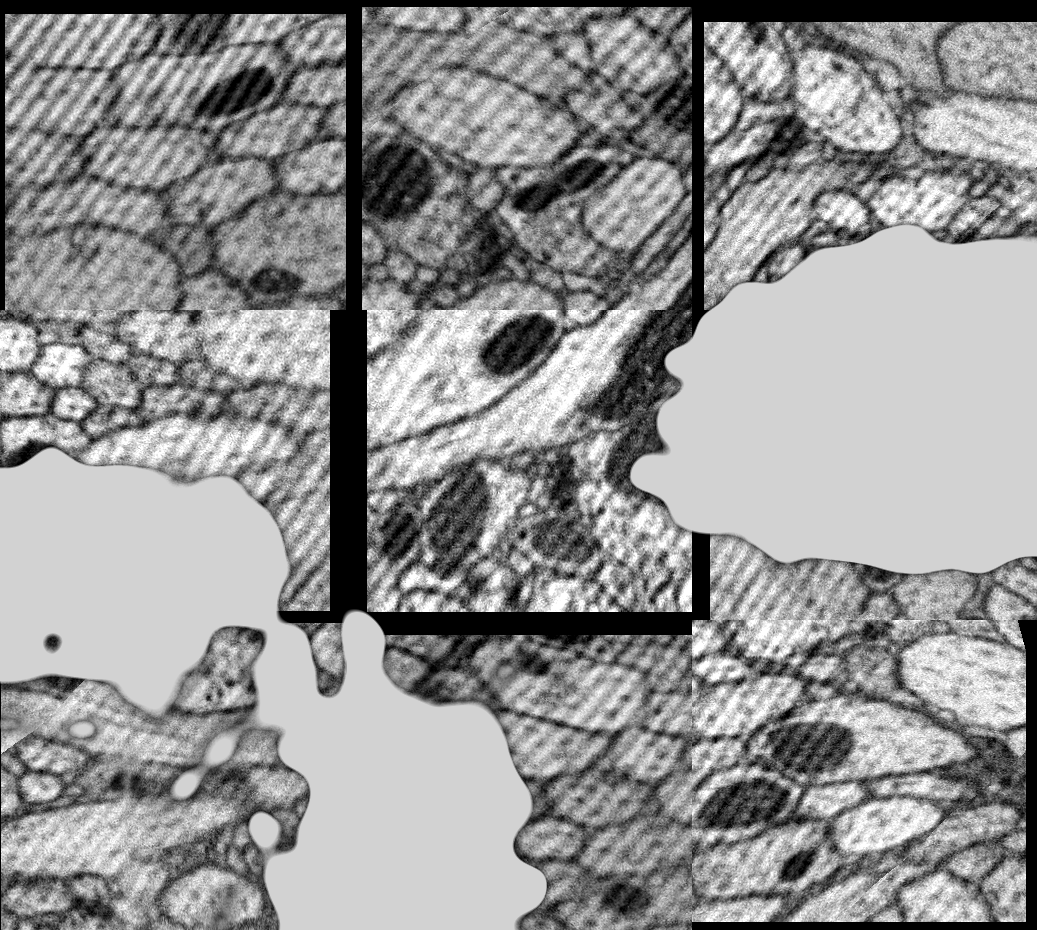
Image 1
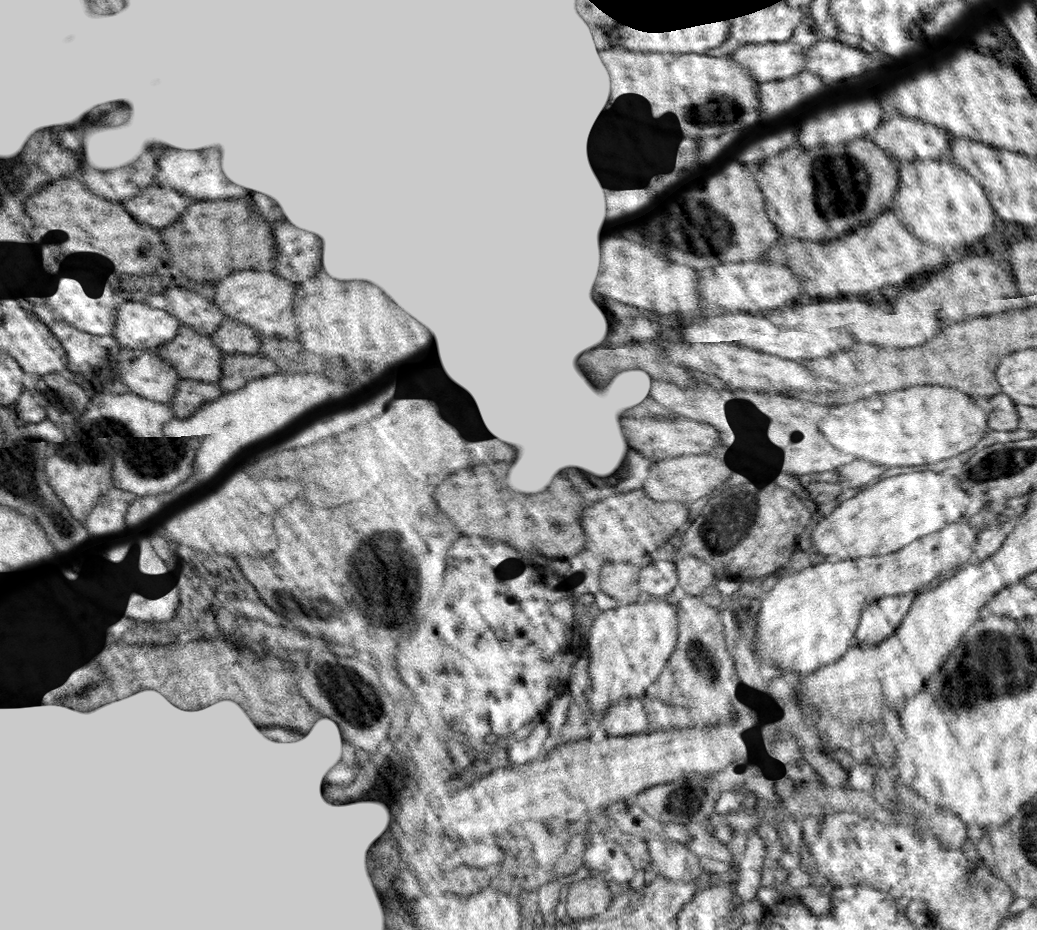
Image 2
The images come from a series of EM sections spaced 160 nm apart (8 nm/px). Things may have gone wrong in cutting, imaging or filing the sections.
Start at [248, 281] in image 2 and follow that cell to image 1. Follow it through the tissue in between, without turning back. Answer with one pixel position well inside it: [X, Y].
[153, 331]

